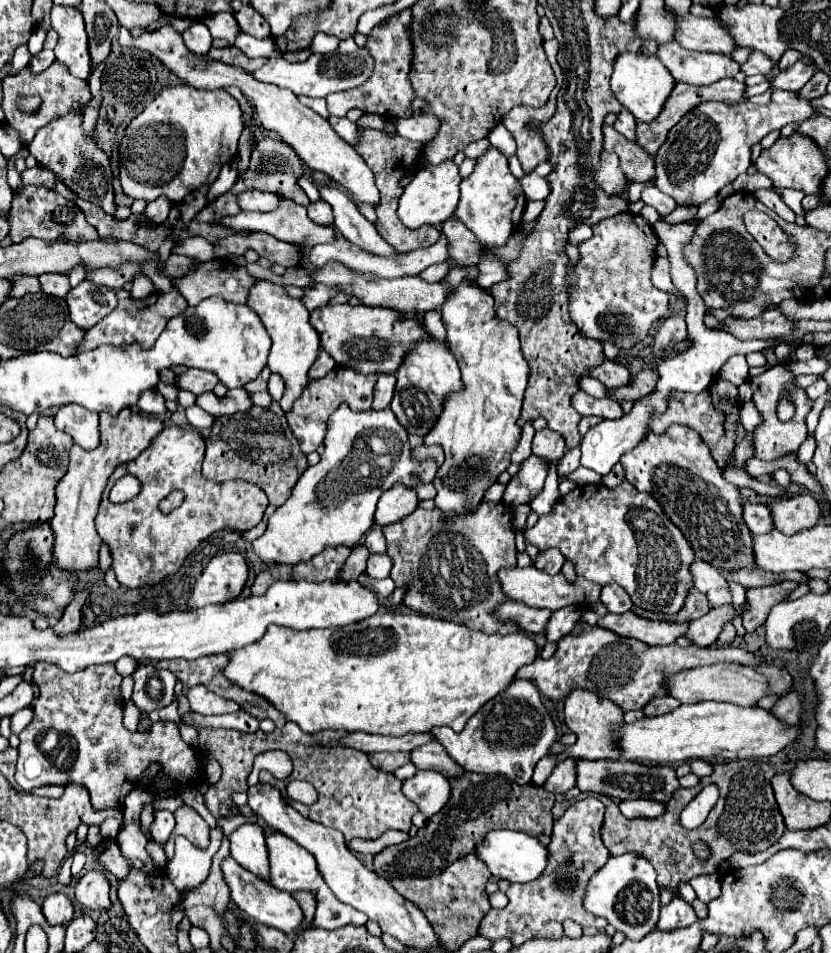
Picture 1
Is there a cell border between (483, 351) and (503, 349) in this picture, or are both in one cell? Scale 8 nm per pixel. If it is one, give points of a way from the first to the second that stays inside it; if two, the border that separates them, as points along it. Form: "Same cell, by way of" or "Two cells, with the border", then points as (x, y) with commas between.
Same cell, by way of (491, 343)

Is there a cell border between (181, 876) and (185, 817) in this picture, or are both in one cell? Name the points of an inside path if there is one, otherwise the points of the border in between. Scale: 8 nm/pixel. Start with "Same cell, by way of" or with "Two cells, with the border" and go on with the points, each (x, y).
Two cells, with the border (167, 859), (171, 860), (174, 855), (174, 846), (178, 836), (187, 838), (198, 849), (206, 849), (210, 843), (211, 830)

